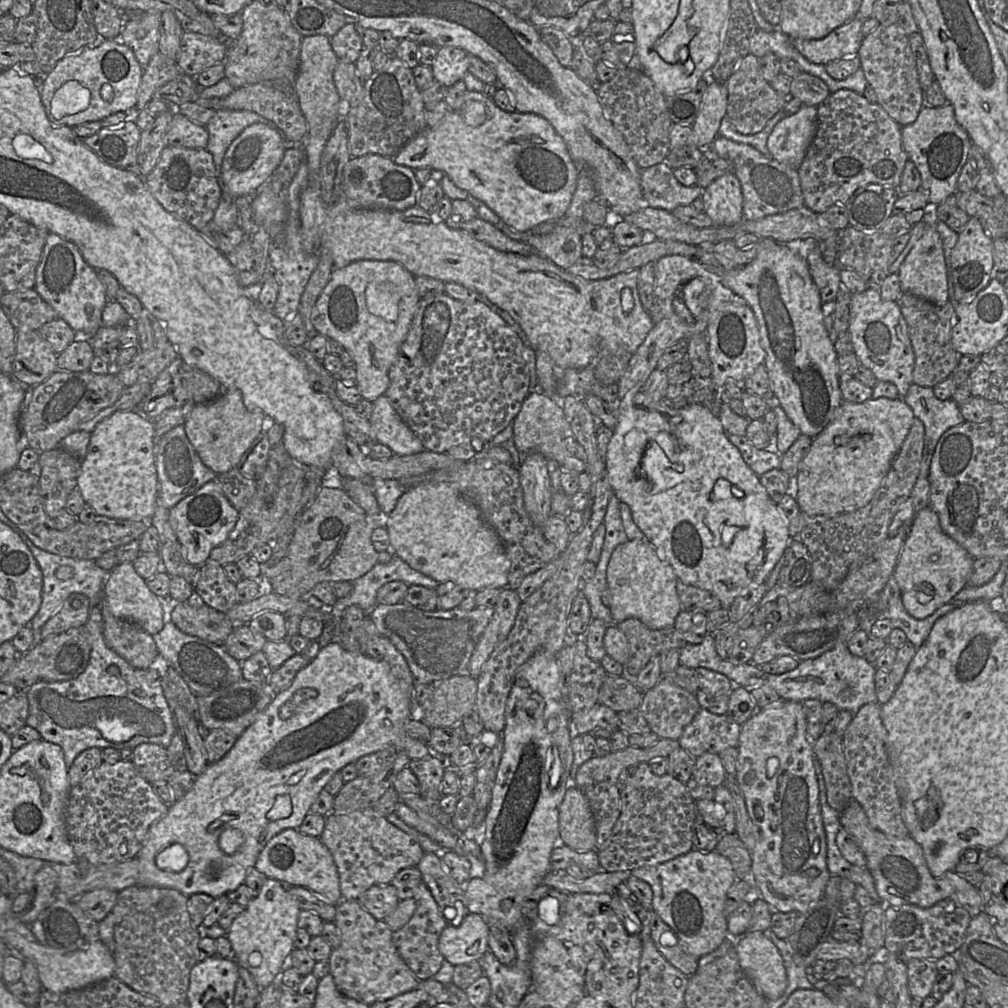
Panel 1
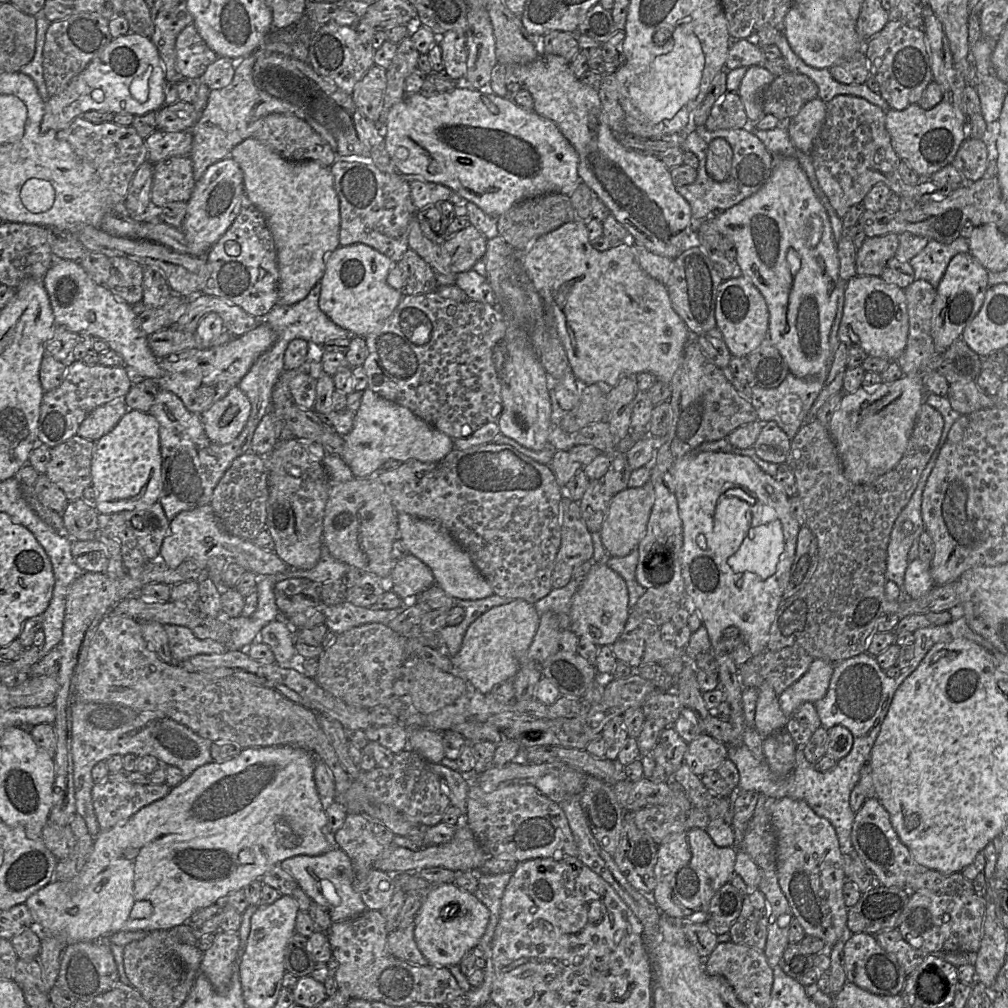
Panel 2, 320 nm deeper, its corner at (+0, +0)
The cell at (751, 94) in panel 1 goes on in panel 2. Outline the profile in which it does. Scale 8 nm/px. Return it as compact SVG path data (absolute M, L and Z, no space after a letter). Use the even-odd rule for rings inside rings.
M788 72L776 77L762 92L764 114L774 114L787 122L809 101L818 97L818 87L808 76Z

